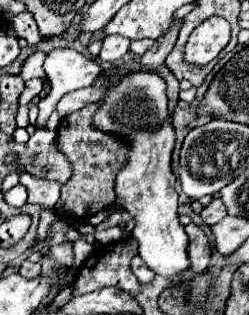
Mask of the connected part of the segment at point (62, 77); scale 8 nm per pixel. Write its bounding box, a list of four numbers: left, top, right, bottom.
[36,47,103,129]

